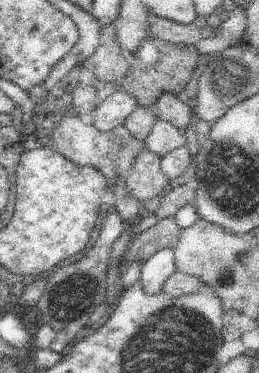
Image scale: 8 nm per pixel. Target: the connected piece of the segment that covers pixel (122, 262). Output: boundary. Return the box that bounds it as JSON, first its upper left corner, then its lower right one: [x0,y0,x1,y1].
[113,217,182,275]

